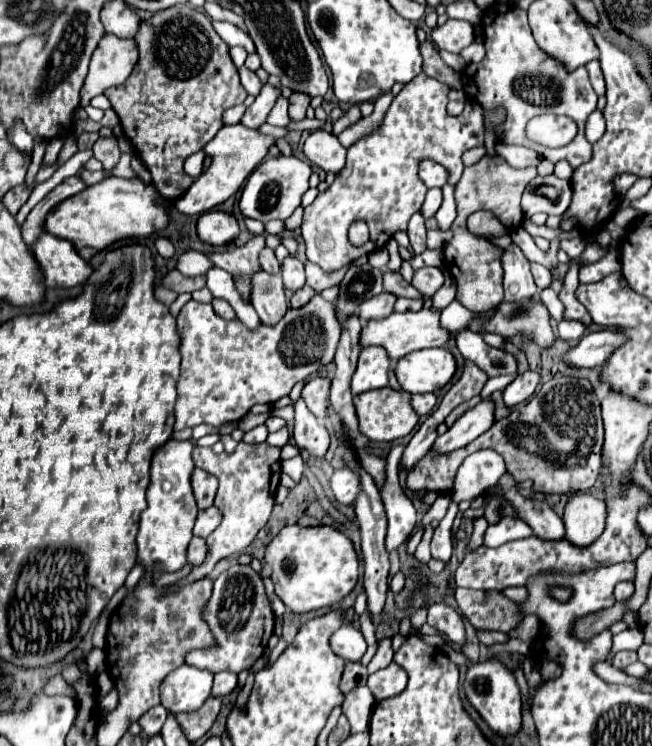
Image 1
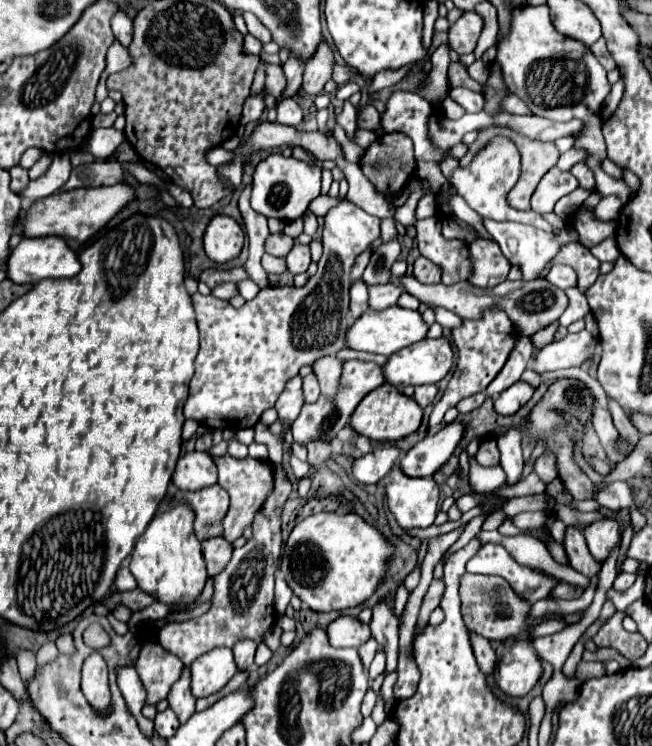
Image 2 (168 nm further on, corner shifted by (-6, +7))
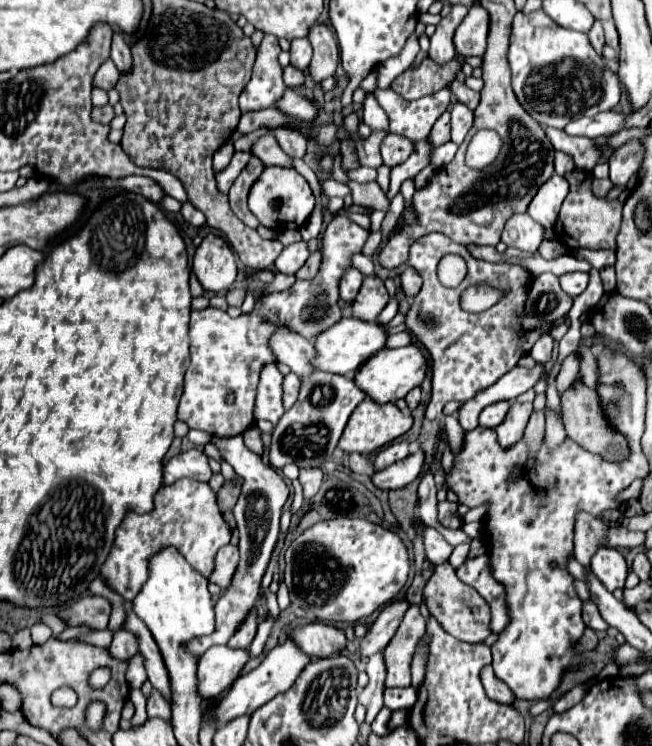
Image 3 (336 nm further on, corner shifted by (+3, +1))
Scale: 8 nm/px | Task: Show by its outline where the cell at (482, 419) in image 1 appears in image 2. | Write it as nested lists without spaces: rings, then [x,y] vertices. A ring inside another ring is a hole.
[[[462,421],[444,425],[442,429],[426,435],[420,443],[416,443],[400,459],[400,469],[412,477],[434,475],[450,459],[450,455],[454,453],[464,435],[466,435],[466,425]]]

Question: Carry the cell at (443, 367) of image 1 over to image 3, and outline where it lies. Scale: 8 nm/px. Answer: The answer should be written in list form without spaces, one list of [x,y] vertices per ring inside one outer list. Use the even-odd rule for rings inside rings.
[[[407,345],[399,349],[381,349],[379,353],[375,353],[375,357],[371,357],[371,361],[367,361],[367,365],[361,365],[355,371],[353,381],[375,403],[391,403],[403,399],[413,387],[419,387],[423,377],[425,377],[425,357],[421,349],[415,345]]]

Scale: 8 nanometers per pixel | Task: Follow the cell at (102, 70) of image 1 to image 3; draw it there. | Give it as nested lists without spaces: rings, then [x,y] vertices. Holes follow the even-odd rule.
[[[107,59],[101,67],[99,67],[99,71],[95,73],[95,79],[93,79],[93,87],[101,87],[101,89],[105,89],[105,91],[109,91],[109,89],[113,89],[115,85],[117,85],[117,81],[119,81],[119,71],[117,71],[117,67],[115,67],[115,63],[111,61],[111,59]]]

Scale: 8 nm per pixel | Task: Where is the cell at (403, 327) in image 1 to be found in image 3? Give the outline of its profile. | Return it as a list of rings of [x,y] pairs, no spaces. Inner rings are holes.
[[[343,317],[335,325],[331,325],[331,329],[325,329],[323,333],[319,333],[319,337],[315,337],[315,341],[313,341],[313,345],[315,345],[313,365],[315,365],[315,369],[327,371],[327,373],[337,373],[337,375],[353,373],[373,353],[383,349],[385,339],[387,339],[385,327],[377,325],[375,321],[369,323],[369,321],[361,321],[355,317]]]

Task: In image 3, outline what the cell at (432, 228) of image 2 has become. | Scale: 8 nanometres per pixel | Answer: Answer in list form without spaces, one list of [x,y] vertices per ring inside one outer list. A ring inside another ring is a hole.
[[[429,233],[413,243],[409,265],[415,267],[423,279],[421,291],[411,299],[405,323],[411,335],[431,355],[431,401],[425,411],[427,419],[435,419],[443,411],[445,403],[469,401],[479,389],[493,385],[531,351],[533,343],[541,335],[549,333],[555,327],[553,321],[539,321],[539,317],[527,317],[527,313],[523,313],[523,305],[527,303],[527,289],[531,287],[531,273],[523,265],[487,263],[475,259],[463,245],[439,233]],[[447,253],[457,253],[467,263],[467,275],[455,289],[443,287],[437,279],[437,265]],[[479,283],[503,287],[509,291],[491,309],[481,313],[467,313],[459,305],[459,295],[467,287]]]

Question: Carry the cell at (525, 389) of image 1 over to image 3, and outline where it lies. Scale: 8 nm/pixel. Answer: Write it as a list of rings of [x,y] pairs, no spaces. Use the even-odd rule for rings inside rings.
[[[499,401],[495,405],[489,405],[487,409],[483,409],[483,413],[479,415],[479,425],[481,427],[489,427],[489,429],[495,429],[507,415],[507,409],[509,409],[509,403],[507,401]]]

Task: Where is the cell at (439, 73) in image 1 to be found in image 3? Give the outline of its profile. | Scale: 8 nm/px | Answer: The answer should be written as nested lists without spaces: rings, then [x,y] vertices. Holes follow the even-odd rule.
[[[453,81],[453,83],[451,83],[451,91],[453,91],[453,97],[455,97],[459,103],[467,105],[471,111],[479,105],[481,95],[479,95],[477,91],[469,89],[465,83],[461,83],[461,81]]]

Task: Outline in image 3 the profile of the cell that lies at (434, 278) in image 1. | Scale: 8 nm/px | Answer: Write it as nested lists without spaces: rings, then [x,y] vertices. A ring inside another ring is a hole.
[[[405,267],[405,271],[401,273],[401,289],[407,297],[415,297],[421,289],[421,277],[413,267]]]

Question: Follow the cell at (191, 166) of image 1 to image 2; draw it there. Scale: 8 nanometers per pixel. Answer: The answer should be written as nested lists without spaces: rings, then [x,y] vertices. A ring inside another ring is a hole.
[[[212,147],[212,149],[208,149],[206,159],[208,159],[208,163],[212,163],[214,167],[218,167],[218,165],[224,165],[224,163],[232,161],[232,153],[226,151],[226,149],[222,149],[222,147]]]

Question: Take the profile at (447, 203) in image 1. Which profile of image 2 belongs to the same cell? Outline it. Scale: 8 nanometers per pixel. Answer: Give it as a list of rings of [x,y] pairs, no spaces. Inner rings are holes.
[[[484,219],[484,229],[492,235],[492,239],[500,245],[502,253],[506,255],[506,259],[512,263],[512,265],[518,265],[520,271],[522,271],[522,279],[524,281],[532,281],[532,279],[538,279],[540,273],[546,269],[546,265],[558,255],[558,251],[566,245],[566,243],[572,243],[572,241],[578,241],[578,233],[570,227],[564,227],[560,231],[560,235],[554,235],[554,233],[546,233],[546,231],[540,231],[540,229],[534,229],[530,225],[522,225],[522,223],[498,223],[498,221],[492,221],[492,219]]]

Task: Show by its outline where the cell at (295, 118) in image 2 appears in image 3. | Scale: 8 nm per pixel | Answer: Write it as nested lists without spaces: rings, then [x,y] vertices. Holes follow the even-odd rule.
[[[275,129],[273,135],[277,137],[281,149],[291,155],[291,157],[297,157],[297,159],[303,159],[305,153],[307,153],[307,139],[297,133],[295,129]]]

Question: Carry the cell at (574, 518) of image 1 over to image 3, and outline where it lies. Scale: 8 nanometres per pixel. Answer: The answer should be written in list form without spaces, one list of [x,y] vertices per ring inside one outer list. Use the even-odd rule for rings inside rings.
[[[601,547],[593,555],[591,571],[595,573],[595,577],[599,577],[599,581],[607,589],[611,589],[611,593],[615,589],[623,589],[625,587],[625,579],[627,579],[627,573],[629,573],[623,555],[613,547]]]

